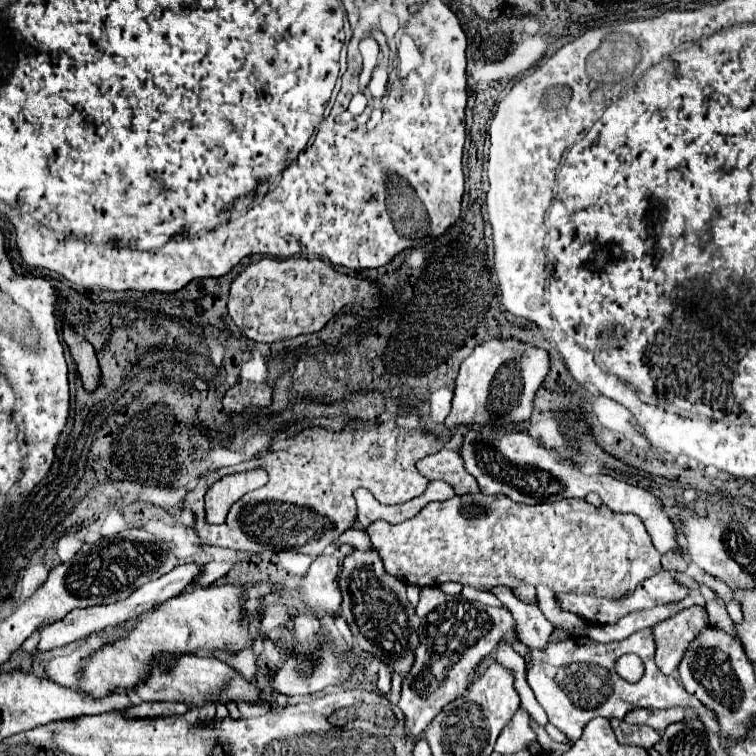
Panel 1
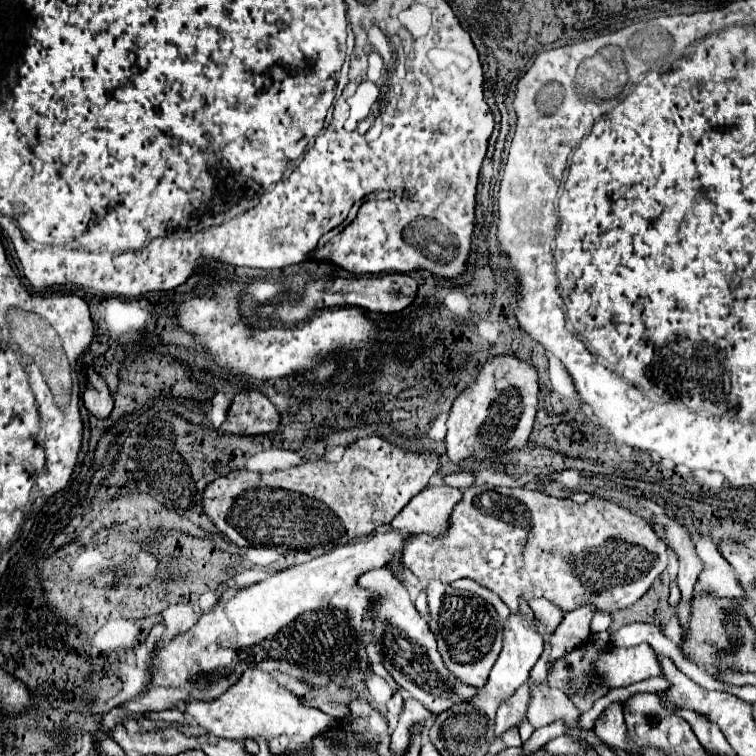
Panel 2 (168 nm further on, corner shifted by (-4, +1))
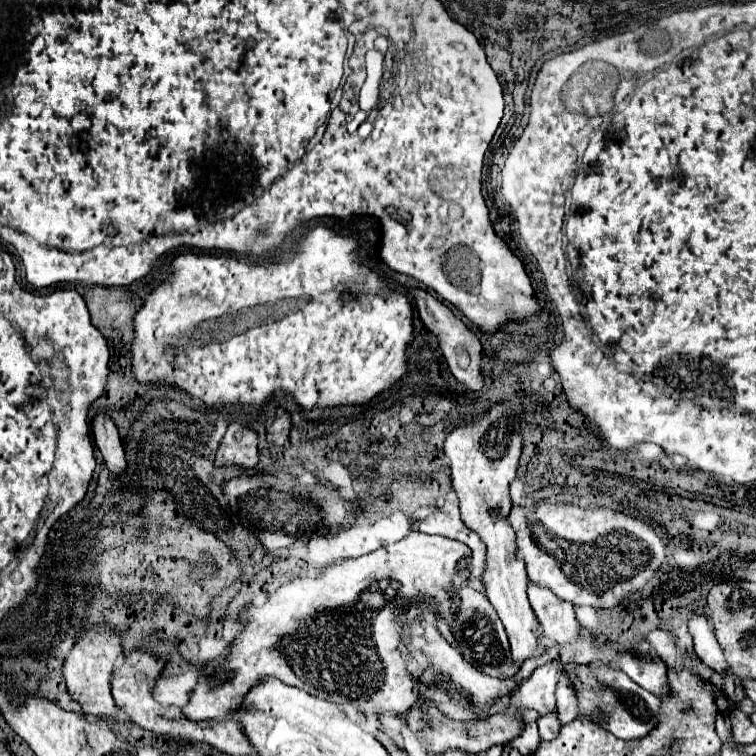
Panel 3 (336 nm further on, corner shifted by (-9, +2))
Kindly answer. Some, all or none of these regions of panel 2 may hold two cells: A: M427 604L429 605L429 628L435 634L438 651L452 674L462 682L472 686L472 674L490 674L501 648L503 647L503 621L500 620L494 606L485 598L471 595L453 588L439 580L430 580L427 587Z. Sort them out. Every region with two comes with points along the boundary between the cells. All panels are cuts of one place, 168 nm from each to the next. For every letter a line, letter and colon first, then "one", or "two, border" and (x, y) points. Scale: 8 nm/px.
A: one

